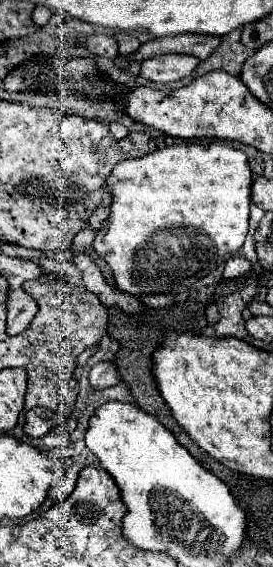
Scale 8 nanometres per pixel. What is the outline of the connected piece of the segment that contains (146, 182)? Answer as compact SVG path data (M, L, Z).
M213 142L209 146L167 146L143 158L123 160L105 182L105 190L111 194L113 202L111 216L101 224L95 236L95 252L111 268L117 288L131 296L167 294L175 286L191 288L243 246L249 230L251 182L253 176L245 152L223 142Z

